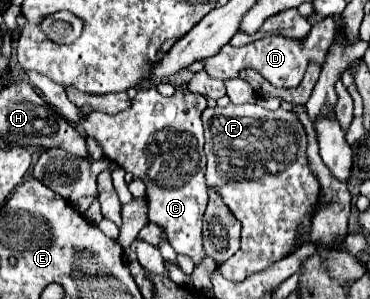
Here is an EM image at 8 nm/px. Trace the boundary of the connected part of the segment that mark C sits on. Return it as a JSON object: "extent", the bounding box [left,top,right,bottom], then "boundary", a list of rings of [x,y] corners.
{"extent":[26,71,208,265],"boundary":[[[26,71],[26,77],[44,95],[46,103],[62,113],[68,123],[94,137],[110,161],[146,183],[150,221],[160,223],[166,229],[168,241],[176,255],[186,255],[194,261],[194,265],[200,265],[206,255],[202,247],[202,215],[208,203],[208,187],[204,183],[204,131],[200,119],[206,109],[206,99],[188,89],[180,89],[172,97],[164,97],[156,91],[156,87],[150,87],[138,91],[126,111],[116,115],[96,111],[80,121],[78,109],[66,97],[62,85],[46,79],[46,75],[36,75],[36,71]]]}

